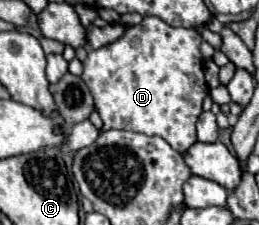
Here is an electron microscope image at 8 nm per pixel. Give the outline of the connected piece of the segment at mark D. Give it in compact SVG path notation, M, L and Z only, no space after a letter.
M144 17L140 25L126 27L124 35L110 45L104 45L96 51L90 51L84 61L82 81L90 87L96 101L102 131L122 129L138 131L144 135L158 135L170 143L172 149L184 153L190 145L196 143L196 121L202 113L202 101L208 95L208 85L202 71L202 37L194 29L170 27L158 17Z

